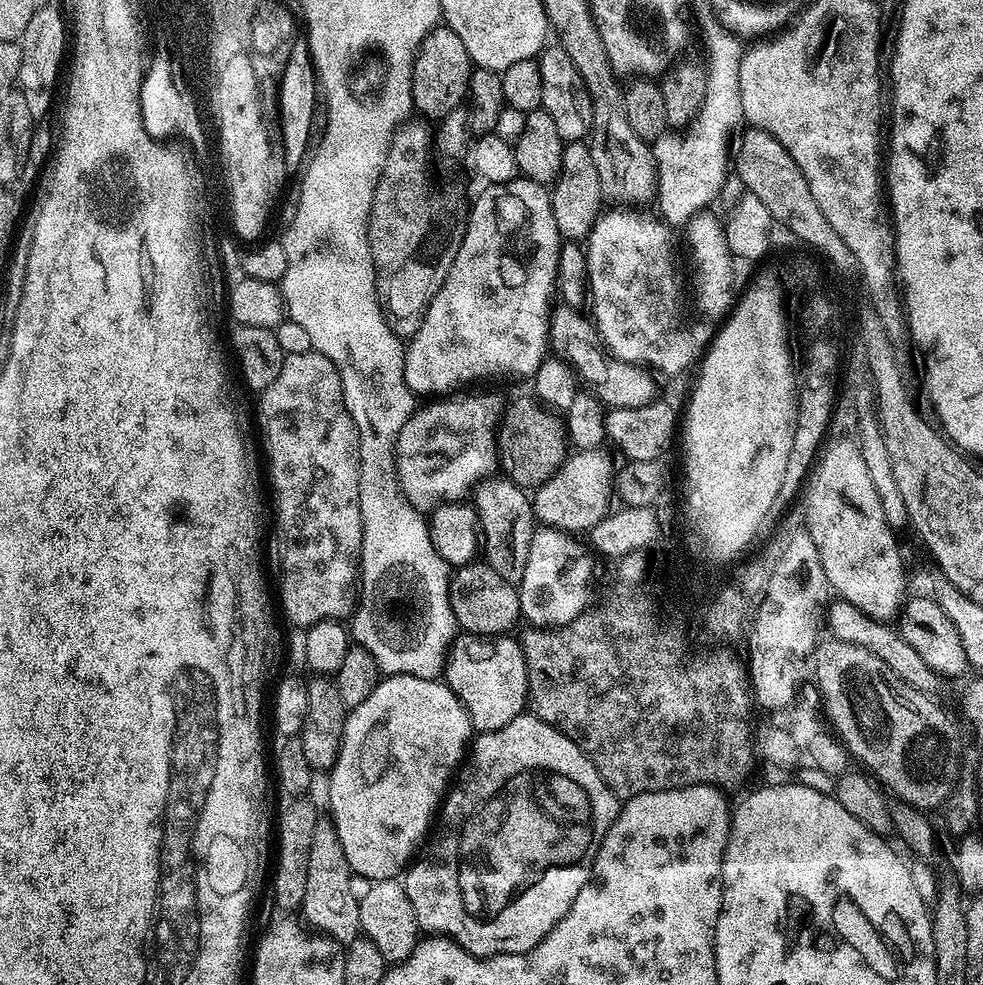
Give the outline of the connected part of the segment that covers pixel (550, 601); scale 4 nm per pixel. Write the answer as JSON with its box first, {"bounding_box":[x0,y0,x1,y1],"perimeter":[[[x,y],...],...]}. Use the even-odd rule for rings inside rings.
{"bounding_box":[520,526,592,628],"perimeter":[[[547,526],[537,527],[530,542],[530,558],[522,574],[520,615],[533,628],[557,628],[574,622],[578,614],[589,607],[588,595],[592,592],[592,556],[589,545],[573,533]]]}

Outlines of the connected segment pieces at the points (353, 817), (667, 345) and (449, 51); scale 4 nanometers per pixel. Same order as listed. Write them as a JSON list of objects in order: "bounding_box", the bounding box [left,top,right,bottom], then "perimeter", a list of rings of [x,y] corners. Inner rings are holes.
[{"bounding_box":[328,675,474,882],"perimeter":[[[385,675],[374,690],[374,694],[370,694],[370,698],[366,698],[366,702],[362,702],[358,707],[351,709],[347,713],[340,752],[337,754],[336,764],[330,769],[332,781],[328,784],[328,804],[332,807],[330,819],[332,825],[338,830],[338,842],[342,842],[342,850],[346,850],[346,862],[351,866],[353,873],[357,877],[365,876],[365,881],[368,882],[373,880],[391,880],[399,877],[409,867],[410,861],[417,855],[416,847],[419,846],[420,839],[424,835],[425,839],[433,827],[434,817],[441,807],[454,773],[461,767],[462,761],[469,751],[470,741],[473,739],[473,736],[474,729],[470,718],[466,714],[466,710],[462,706],[462,702],[448,689],[447,684],[439,679],[427,680],[426,678],[414,678],[413,676]]]},{"bounding_box":[586,210,706,376],"perimeter":[[[628,210],[612,211],[616,212],[605,211],[596,217],[596,224],[586,241],[586,288],[590,293],[594,327],[605,349],[618,359],[645,365],[657,373],[676,376],[686,371],[692,363],[692,367],[697,363],[706,340],[700,336],[688,336],[684,329],[684,312],[680,309],[680,280],[676,277],[676,260],[672,257],[672,232],[669,225],[659,219],[634,216]]]},{"bounding_box":[412,26,473,121],"perimeter":[[[447,26],[431,28],[416,49],[412,71],[413,109],[429,121],[443,120],[446,114],[450,114],[450,110],[459,108],[465,103],[473,67],[466,45],[462,43],[462,38],[458,38],[458,34],[454,34],[452,28]]]}]

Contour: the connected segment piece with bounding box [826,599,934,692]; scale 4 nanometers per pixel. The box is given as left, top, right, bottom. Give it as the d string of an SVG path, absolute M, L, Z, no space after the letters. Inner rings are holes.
M837 599L829 603L826 608L826 618L828 614L828 628L835 639L842 643L853 644L858 648L865 648L871 656L875 656L877 661L885 669L888 668L900 680L905 680L912 688L917 688L920 692L928 692L932 688L932 680L934 681L934 673L930 670L922 658L918 658L918 652L914 650L914 646L910 646L900 637L899 631L893 627L888 628L885 623L879 620L873 620L867 616L862 610L858 610L852 604L848 604L845 600Z

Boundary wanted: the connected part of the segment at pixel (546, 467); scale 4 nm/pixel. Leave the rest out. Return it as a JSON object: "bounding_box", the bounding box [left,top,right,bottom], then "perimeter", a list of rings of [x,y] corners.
{"bounding_box":[498,396,570,490],"perimeter":[[[529,396],[518,397],[503,411],[498,429],[498,458],[507,479],[519,488],[535,490],[564,465],[570,455],[570,441],[565,421],[561,417],[559,420],[553,409]]]}

